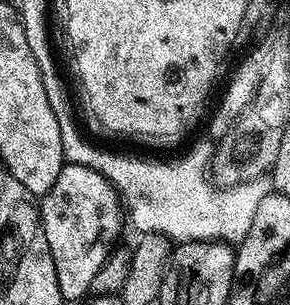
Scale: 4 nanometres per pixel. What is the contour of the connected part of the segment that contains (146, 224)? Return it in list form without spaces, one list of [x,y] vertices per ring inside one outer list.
[[[67,126],[65,128],[65,136],[61,136],[61,142],[63,143],[63,158],[66,163],[69,164],[80,164],[81,166],[89,166],[93,170],[97,170],[104,176],[108,182],[114,186],[115,191],[119,193],[122,203],[125,205],[126,215],[129,217],[129,224],[136,228],[136,233],[142,234],[146,232],[157,232],[165,237],[167,237],[172,242],[186,242],[188,240],[221,240],[232,246],[238,246],[242,244],[243,239],[249,234],[249,226],[253,226],[253,214],[257,214],[257,206],[261,206],[261,202],[265,199],[266,196],[272,195],[273,185],[271,182],[270,175],[264,174],[262,176],[258,176],[257,178],[253,178],[249,182],[236,182],[230,186],[218,186],[219,188],[214,188],[213,185],[207,181],[207,172],[209,165],[212,163],[213,157],[216,155],[214,143],[208,142],[209,144],[195,144],[191,148],[191,152],[187,152],[184,154],[180,160],[175,160],[172,164],[166,164],[163,160],[138,160],[135,156],[114,156],[111,152],[106,152],[103,148],[94,148],[91,144],[85,144],[85,140],[79,136],[78,138],[73,138],[73,134],[69,134],[71,132],[71,128]]]

